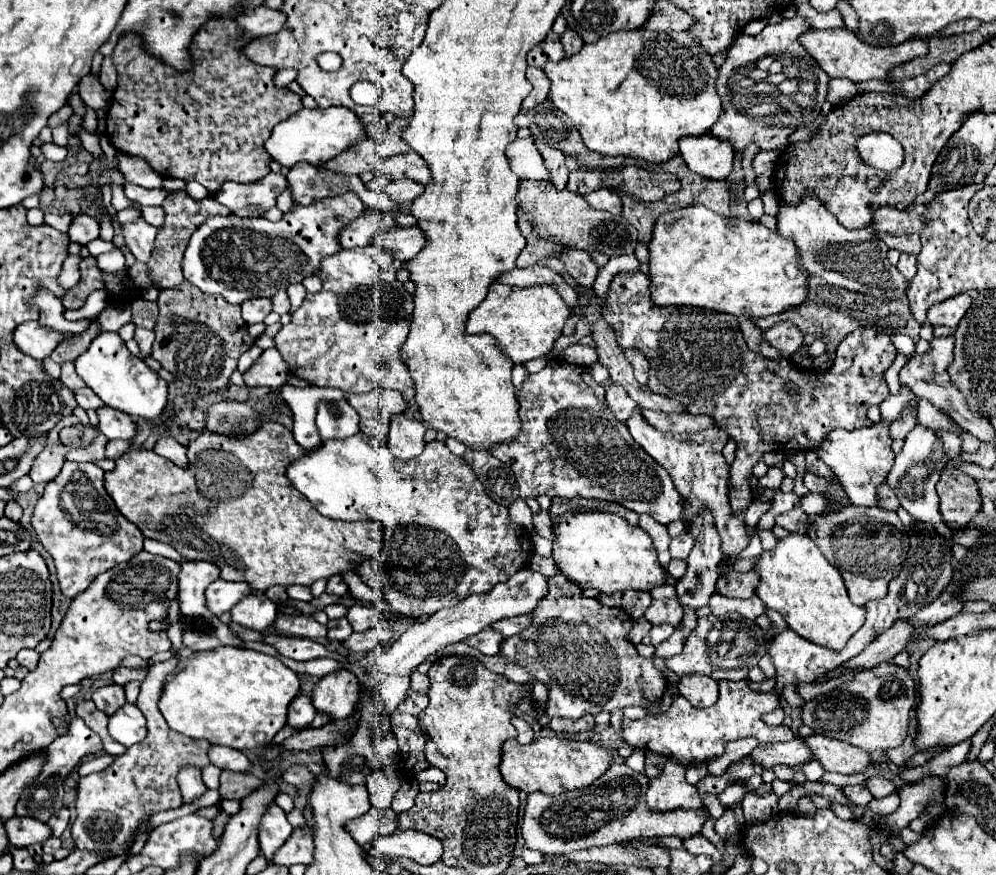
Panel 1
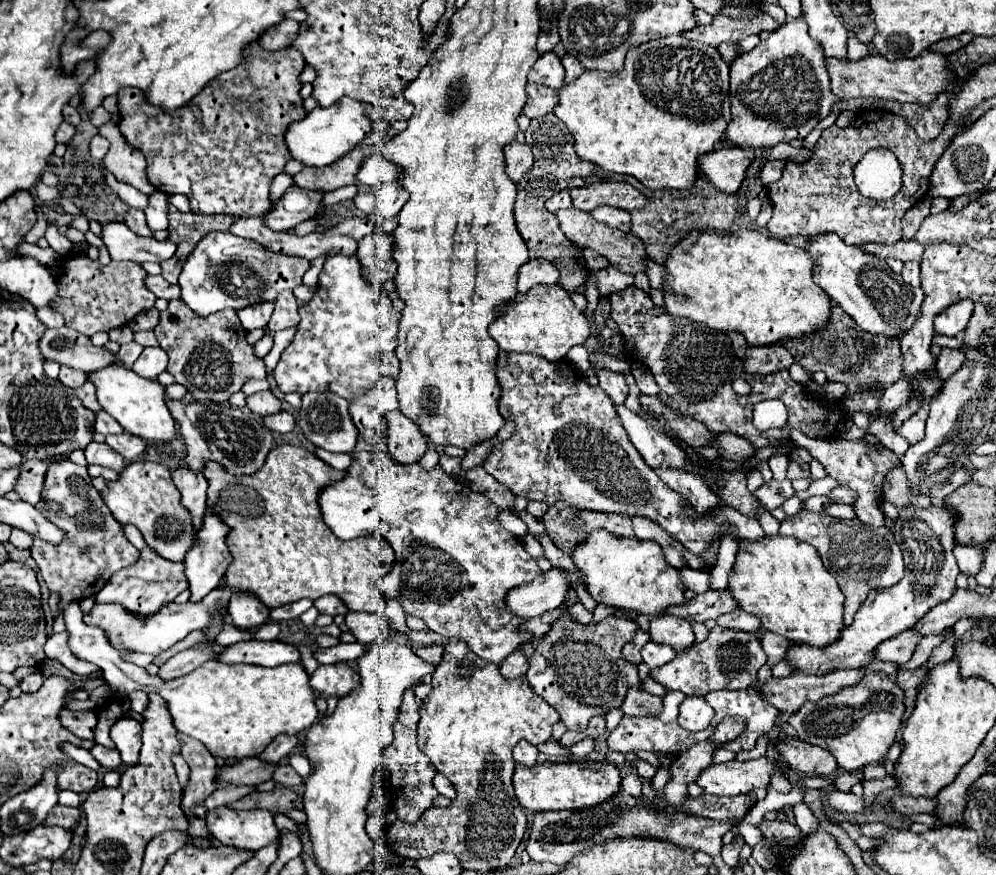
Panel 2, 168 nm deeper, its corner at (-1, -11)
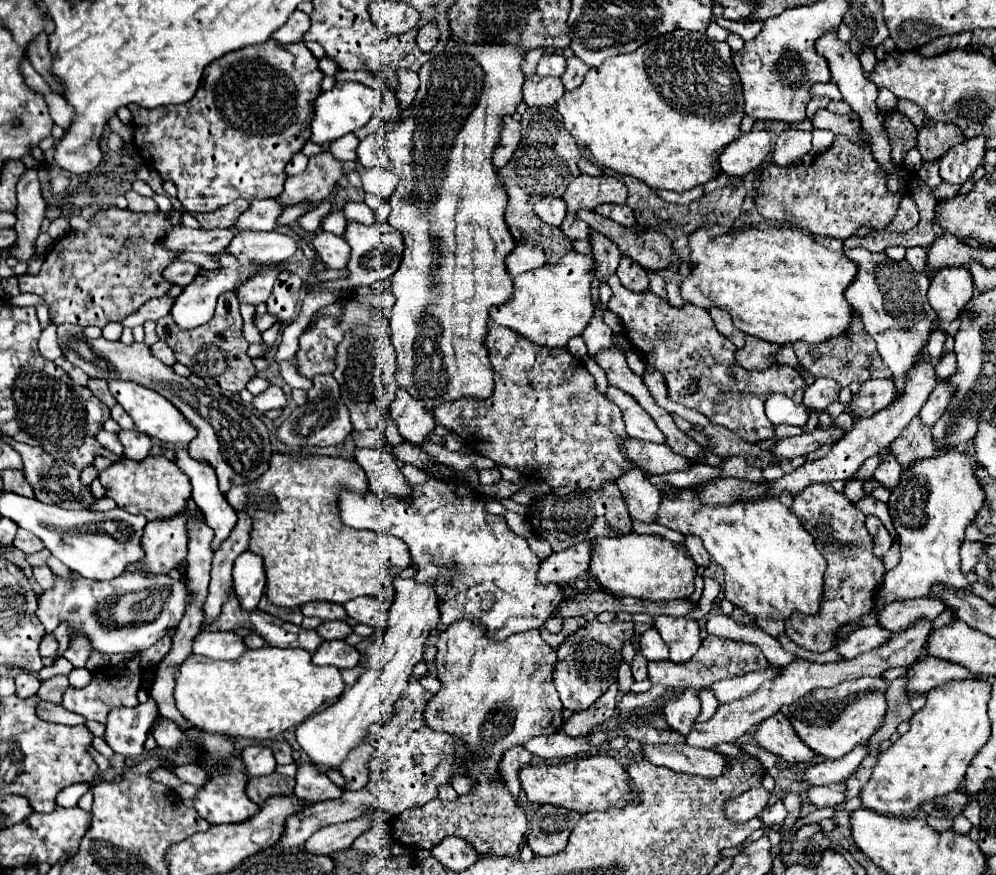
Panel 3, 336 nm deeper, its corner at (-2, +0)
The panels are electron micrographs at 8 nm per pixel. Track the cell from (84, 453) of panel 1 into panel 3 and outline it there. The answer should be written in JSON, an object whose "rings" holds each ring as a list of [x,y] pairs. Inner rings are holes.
{"rings":[[[99,431],[99,433],[97,433],[97,441],[99,441],[99,443],[101,443],[105,449],[113,451],[115,455],[123,455],[123,447],[121,447],[121,441],[117,439],[117,433]]]}

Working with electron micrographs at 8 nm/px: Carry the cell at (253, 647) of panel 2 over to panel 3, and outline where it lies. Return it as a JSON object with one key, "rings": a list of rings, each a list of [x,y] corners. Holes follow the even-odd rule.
{"rings":[[[233,631],[225,633],[197,633],[193,639],[191,653],[209,659],[237,659],[245,651],[243,639]]]}

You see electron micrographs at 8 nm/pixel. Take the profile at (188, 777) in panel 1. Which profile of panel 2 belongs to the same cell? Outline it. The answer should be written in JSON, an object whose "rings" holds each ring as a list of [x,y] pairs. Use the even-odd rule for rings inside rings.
{"rings":[[[174,756],[174,758],[172,758],[172,762],[174,762],[174,766],[176,766],[180,786],[182,786],[182,788],[186,788],[186,786],[188,786],[188,782],[190,782],[190,768],[188,768],[188,764],[186,764],[186,762],[184,762],[184,758],[180,758],[180,756]]]}

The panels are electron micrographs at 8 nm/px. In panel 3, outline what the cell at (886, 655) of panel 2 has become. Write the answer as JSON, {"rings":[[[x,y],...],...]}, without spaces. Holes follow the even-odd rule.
{"rings":[[[873,625],[873,627],[859,627],[855,629],[847,639],[843,639],[837,645],[837,653],[845,659],[853,659],[865,651],[871,651],[879,645],[883,645],[891,637],[891,631]]]}

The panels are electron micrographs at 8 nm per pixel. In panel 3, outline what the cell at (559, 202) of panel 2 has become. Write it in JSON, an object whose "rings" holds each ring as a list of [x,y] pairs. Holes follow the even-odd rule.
{"rings":[[[549,197],[549,199],[539,199],[533,207],[537,217],[551,227],[559,227],[563,217],[565,217],[565,203],[559,197]]]}

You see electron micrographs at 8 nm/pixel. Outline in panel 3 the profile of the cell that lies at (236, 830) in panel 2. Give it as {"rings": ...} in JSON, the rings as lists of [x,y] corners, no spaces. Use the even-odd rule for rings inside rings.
{"rings":[[[189,727],[185,731],[185,739],[193,741],[199,747],[197,765],[203,769],[207,767],[207,771],[209,771],[207,783],[201,785],[199,793],[193,797],[193,805],[195,805],[197,813],[201,817],[205,817],[205,821],[209,821],[211,825],[241,823],[241,821],[249,819],[251,815],[255,815],[259,807],[255,803],[251,803],[249,797],[245,795],[245,783],[247,783],[249,775],[245,775],[245,765],[241,763],[241,753],[235,747],[235,739],[229,735],[217,735],[217,733],[209,735],[197,727]]]}

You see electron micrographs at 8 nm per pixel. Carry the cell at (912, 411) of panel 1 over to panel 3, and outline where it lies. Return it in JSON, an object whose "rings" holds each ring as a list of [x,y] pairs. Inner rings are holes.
{"rings":[[[937,379],[937,385],[933,387],[927,403],[923,405],[919,417],[925,425],[937,423],[937,419],[945,413],[945,407],[949,405],[949,399],[953,397],[953,387],[949,387],[949,381]]]}

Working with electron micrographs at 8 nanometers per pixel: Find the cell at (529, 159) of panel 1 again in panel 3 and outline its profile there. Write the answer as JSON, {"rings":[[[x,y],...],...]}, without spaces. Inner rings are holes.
{"rings":[[[505,115],[503,117],[503,129],[501,129],[501,137],[499,137],[499,143],[493,151],[493,165],[499,169],[503,167],[515,153],[517,145],[519,145],[519,139],[521,139],[521,125],[519,121],[515,121],[511,115]]]}

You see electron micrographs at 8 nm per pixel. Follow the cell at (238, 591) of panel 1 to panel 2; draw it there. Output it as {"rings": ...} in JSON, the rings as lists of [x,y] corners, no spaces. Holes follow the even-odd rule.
{"rings":[[[218,586],[212,590],[202,602],[186,602],[186,604],[166,604],[156,616],[140,620],[134,614],[126,612],[120,604],[94,604],[90,614],[84,616],[84,622],[90,626],[100,626],[106,636],[110,638],[112,646],[118,650],[130,650],[130,652],[146,652],[146,654],[160,654],[168,648],[172,648],[176,642],[184,640],[192,630],[208,630],[212,624],[212,614],[216,614],[216,606],[226,606],[230,602],[232,592],[228,588]]]}

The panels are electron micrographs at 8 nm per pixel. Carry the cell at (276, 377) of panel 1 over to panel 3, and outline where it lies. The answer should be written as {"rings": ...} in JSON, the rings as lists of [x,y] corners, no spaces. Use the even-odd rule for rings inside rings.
{"rings":[[[271,385],[265,393],[261,393],[261,395],[257,395],[257,397],[253,399],[253,407],[255,407],[259,413],[265,413],[265,411],[277,409],[277,407],[283,409],[285,403],[287,403],[285,393],[281,391],[281,387],[275,387],[275,385]]]}

